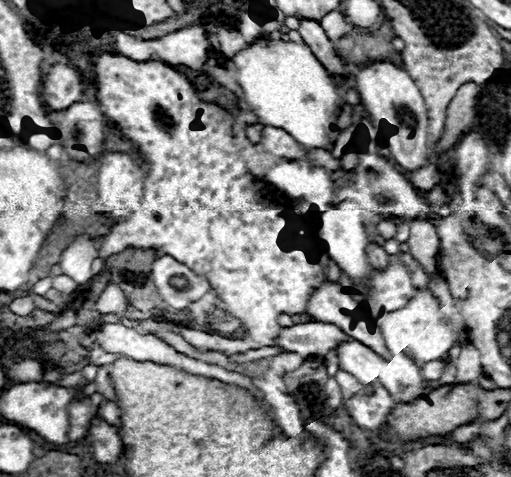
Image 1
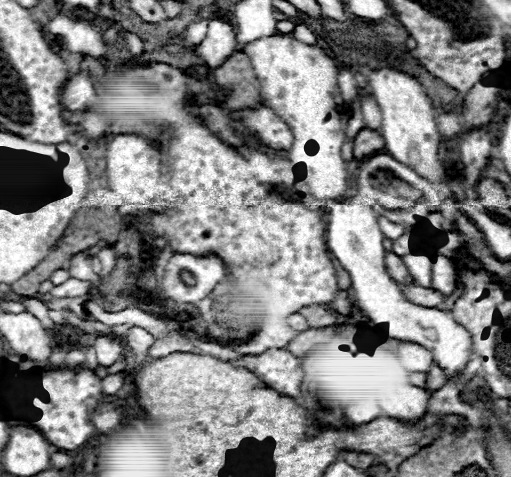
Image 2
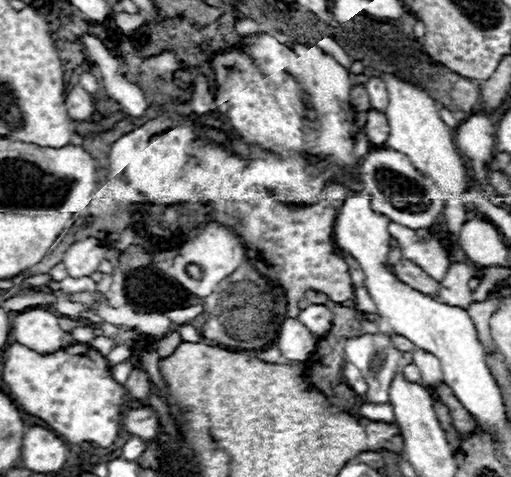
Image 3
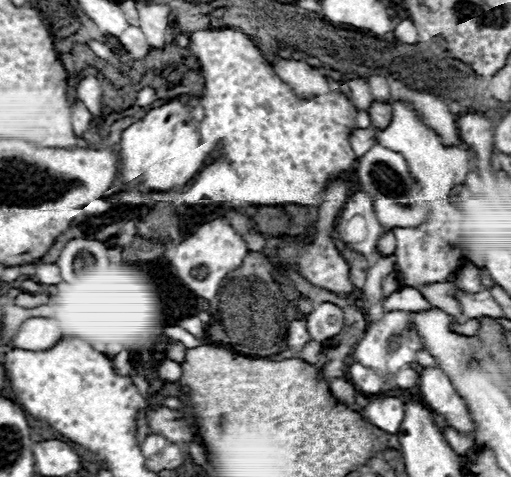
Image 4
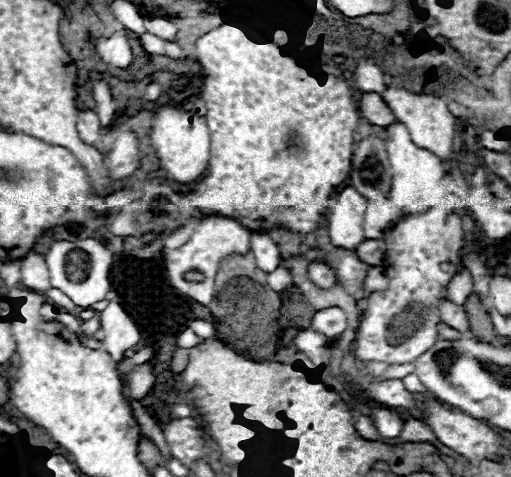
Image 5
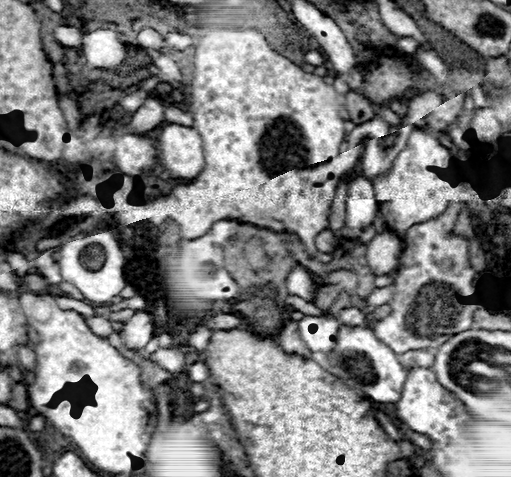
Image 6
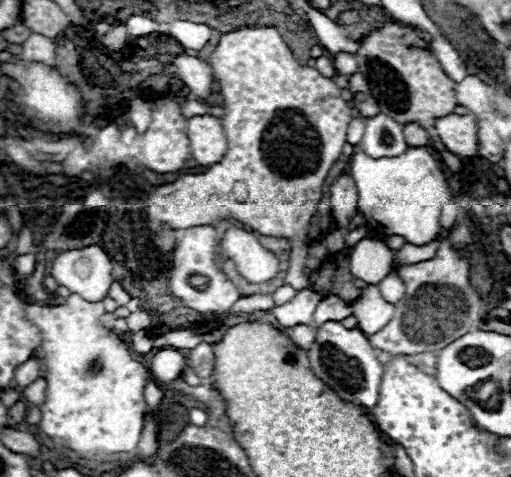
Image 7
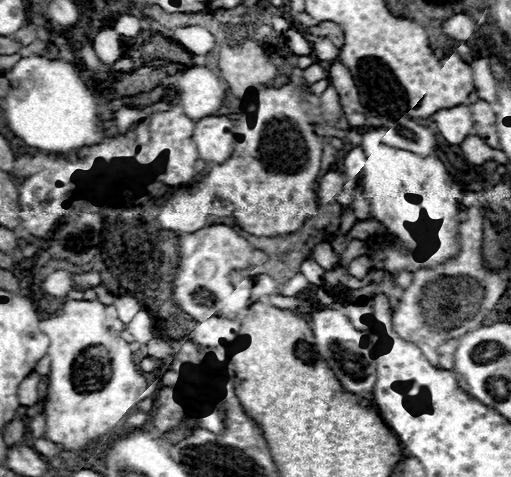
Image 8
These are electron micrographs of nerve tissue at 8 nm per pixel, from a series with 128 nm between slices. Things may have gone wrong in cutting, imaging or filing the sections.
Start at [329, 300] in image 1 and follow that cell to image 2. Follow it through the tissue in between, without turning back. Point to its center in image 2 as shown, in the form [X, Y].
[342, 305]

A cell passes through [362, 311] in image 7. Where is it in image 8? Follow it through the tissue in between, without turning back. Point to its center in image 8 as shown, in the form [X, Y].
[492, 470]

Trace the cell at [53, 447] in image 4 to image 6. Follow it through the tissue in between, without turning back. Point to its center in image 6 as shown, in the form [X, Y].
[70, 469]

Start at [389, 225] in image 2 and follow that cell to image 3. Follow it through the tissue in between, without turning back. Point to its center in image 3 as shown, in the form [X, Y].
[432, 256]

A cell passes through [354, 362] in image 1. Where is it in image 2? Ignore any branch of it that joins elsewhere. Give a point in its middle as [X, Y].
[400, 401]

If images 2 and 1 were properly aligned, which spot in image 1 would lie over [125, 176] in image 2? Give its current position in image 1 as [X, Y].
[119, 181]

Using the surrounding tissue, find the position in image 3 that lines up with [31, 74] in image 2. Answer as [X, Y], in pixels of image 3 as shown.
[23, 81]

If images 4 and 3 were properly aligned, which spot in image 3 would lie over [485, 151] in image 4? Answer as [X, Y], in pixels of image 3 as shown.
[484, 149]

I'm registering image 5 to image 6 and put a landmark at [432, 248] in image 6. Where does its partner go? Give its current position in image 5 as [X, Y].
[421, 254]

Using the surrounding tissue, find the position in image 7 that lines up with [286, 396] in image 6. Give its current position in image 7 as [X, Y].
[275, 402]

